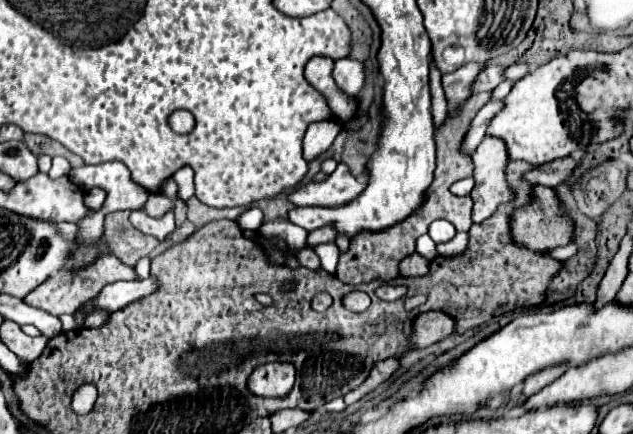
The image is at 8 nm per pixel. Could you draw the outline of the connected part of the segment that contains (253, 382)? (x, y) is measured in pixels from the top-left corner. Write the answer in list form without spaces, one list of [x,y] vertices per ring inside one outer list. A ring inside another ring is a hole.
[[[267,362],[255,368],[247,380],[247,388],[257,396],[283,398],[291,392],[295,382],[295,368],[287,362]]]

